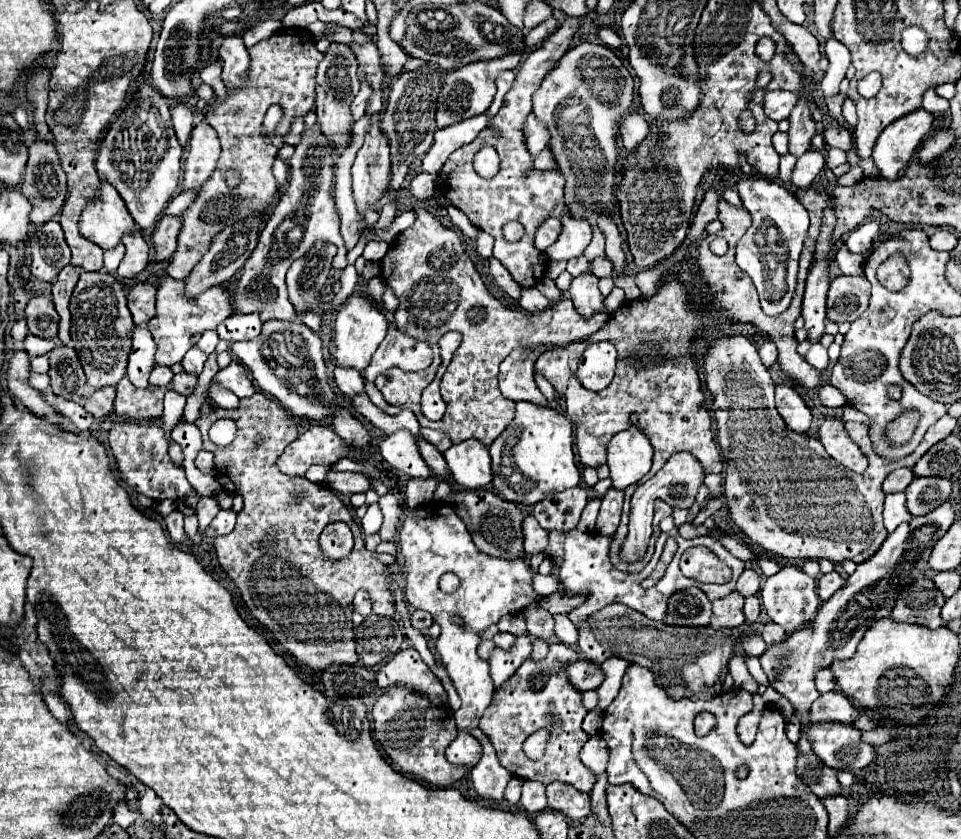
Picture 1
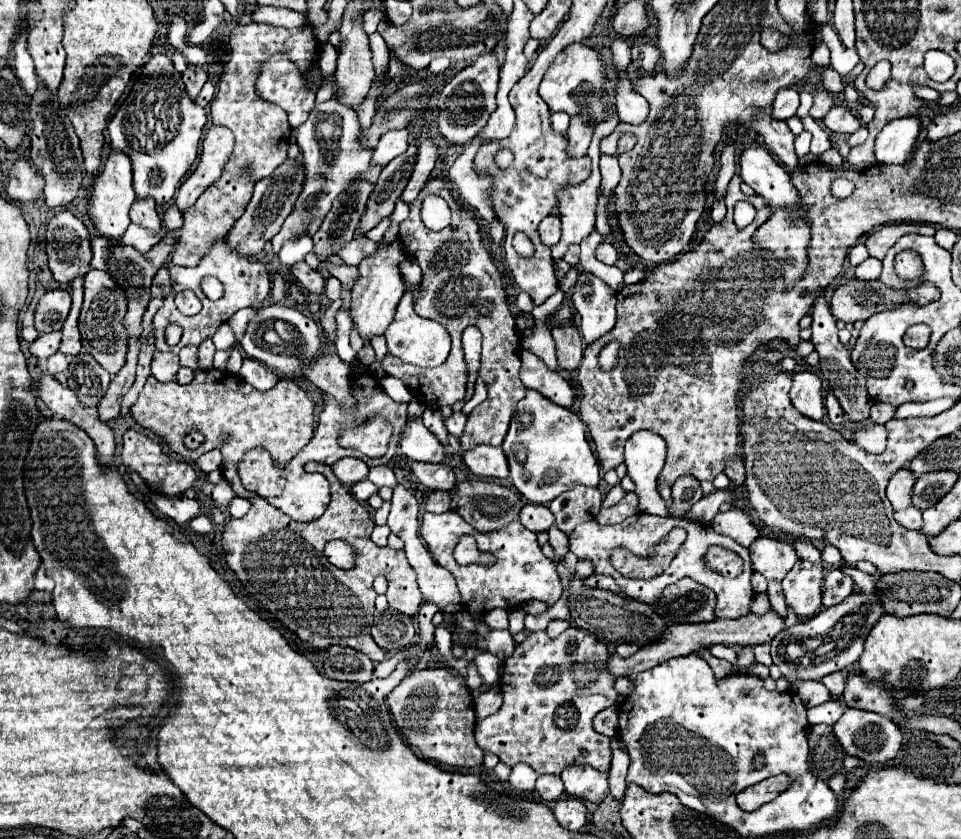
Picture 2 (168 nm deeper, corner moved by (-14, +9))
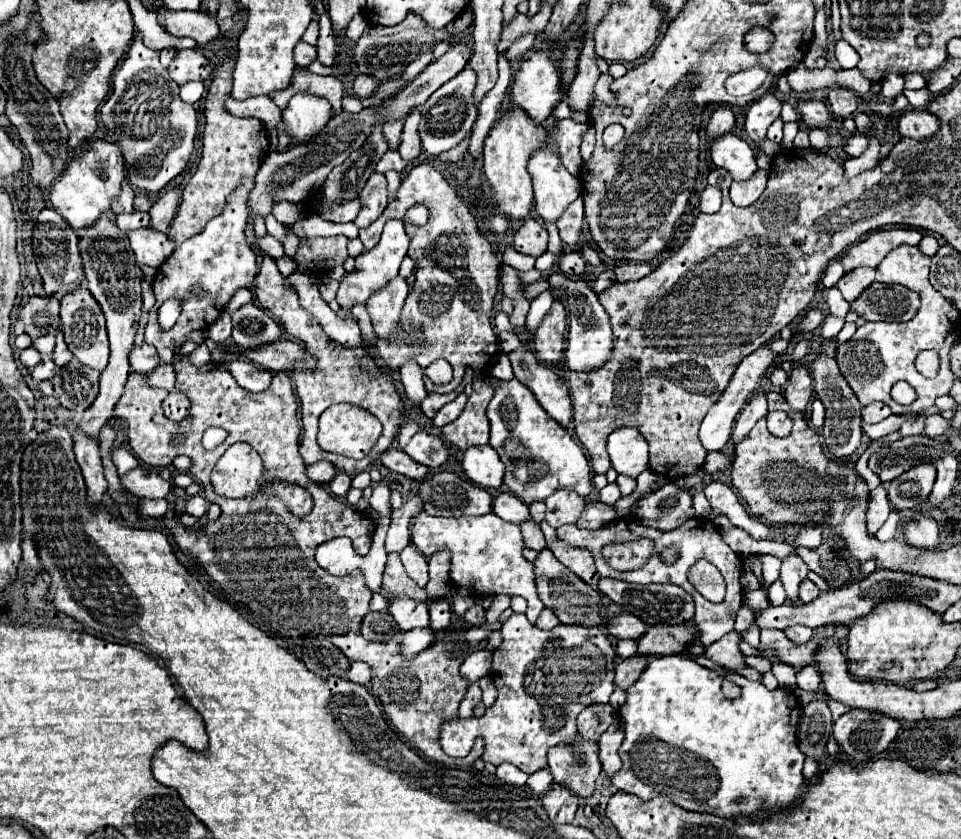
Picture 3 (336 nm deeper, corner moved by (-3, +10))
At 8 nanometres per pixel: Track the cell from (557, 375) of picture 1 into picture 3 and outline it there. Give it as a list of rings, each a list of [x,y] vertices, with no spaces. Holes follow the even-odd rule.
[[[553,302],[533,338],[533,352],[541,362],[559,362],[565,356],[567,314],[561,302]]]

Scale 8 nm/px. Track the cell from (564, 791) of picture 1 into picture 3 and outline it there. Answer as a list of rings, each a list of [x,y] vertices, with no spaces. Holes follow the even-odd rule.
[[[577,736],[573,744],[551,748],[547,760],[555,784],[563,784],[581,798],[593,794],[595,780],[601,772],[597,760],[597,742],[589,742]]]

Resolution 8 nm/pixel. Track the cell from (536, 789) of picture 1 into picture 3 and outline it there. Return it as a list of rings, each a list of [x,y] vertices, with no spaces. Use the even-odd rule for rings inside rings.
[[[545,768],[545,770],[537,770],[535,774],[531,774],[531,776],[529,776],[527,786],[529,786],[535,794],[545,794],[545,792],[549,792],[549,788],[553,786],[551,772],[549,772],[547,768]]]

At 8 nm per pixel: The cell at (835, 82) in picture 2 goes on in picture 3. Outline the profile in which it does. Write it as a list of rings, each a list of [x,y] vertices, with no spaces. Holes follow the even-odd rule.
[[[833,88],[829,90],[829,108],[835,116],[849,116],[857,110],[857,96],[847,88]]]

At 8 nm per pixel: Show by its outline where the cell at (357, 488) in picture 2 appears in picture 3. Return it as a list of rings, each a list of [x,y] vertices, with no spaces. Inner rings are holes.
[[[337,472],[337,476],[329,482],[329,488],[331,488],[331,492],[335,496],[345,498],[347,492],[349,492],[349,488],[351,488],[351,476],[347,476],[345,472]]]

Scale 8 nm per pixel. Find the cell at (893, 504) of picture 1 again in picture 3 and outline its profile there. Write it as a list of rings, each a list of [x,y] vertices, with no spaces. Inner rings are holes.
[[[891,510],[891,514],[889,514],[889,518],[885,520],[885,524],[879,528],[879,532],[875,534],[879,540],[891,540],[891,538],[895,538],[897,534],[899,534],[899,530],[905,526],[905,520],[903,520],[903,516],[901,516],[901,512],[899,510]]]

